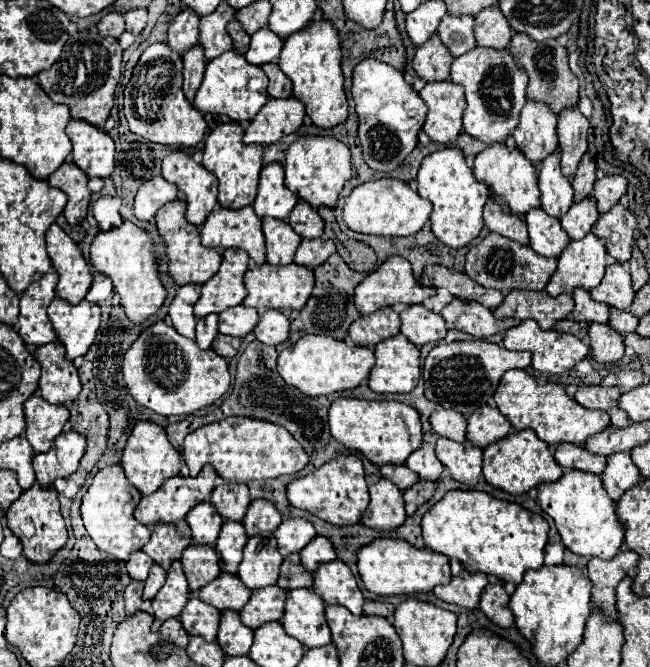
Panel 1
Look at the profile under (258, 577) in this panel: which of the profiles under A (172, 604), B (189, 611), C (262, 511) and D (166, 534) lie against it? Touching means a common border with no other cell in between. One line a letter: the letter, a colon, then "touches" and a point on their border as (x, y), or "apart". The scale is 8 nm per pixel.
A: apart
B: apart
C: touches (260, 534)
D: apart

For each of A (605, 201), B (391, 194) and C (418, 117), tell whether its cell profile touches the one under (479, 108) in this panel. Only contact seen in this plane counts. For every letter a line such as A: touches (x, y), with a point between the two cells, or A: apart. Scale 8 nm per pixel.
A: apart
B: apart
C: apart

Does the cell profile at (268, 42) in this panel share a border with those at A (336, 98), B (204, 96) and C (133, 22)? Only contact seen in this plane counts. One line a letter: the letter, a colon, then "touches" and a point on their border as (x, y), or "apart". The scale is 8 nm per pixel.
A: touches (280, 50)
B: touches (250, 62)
C: apart

